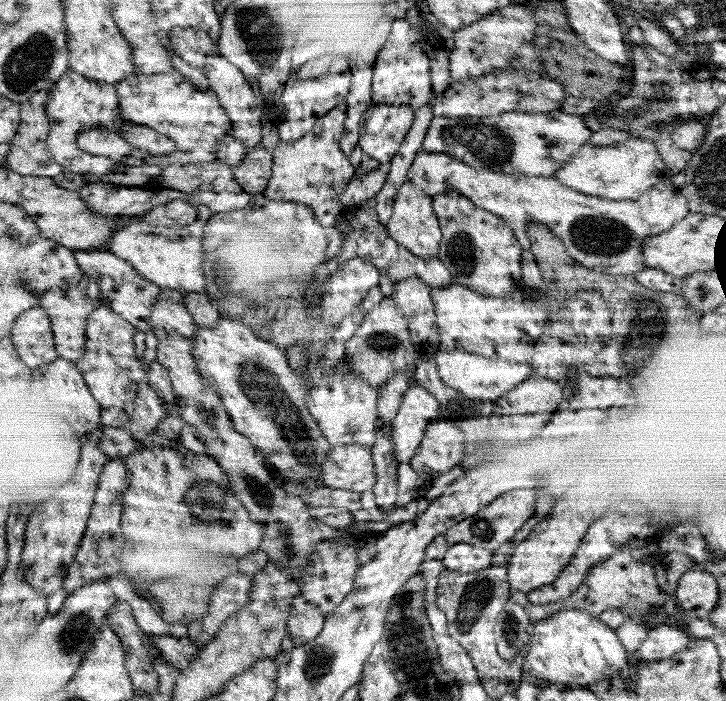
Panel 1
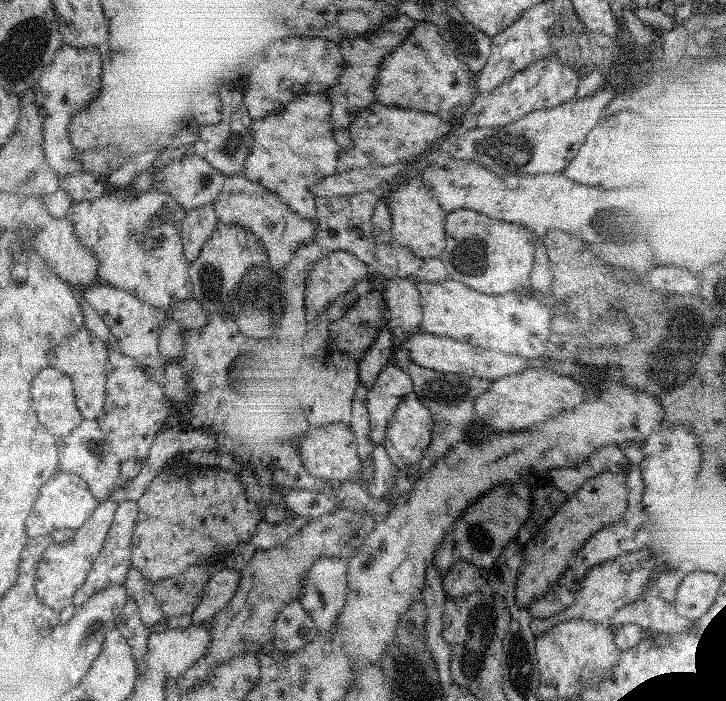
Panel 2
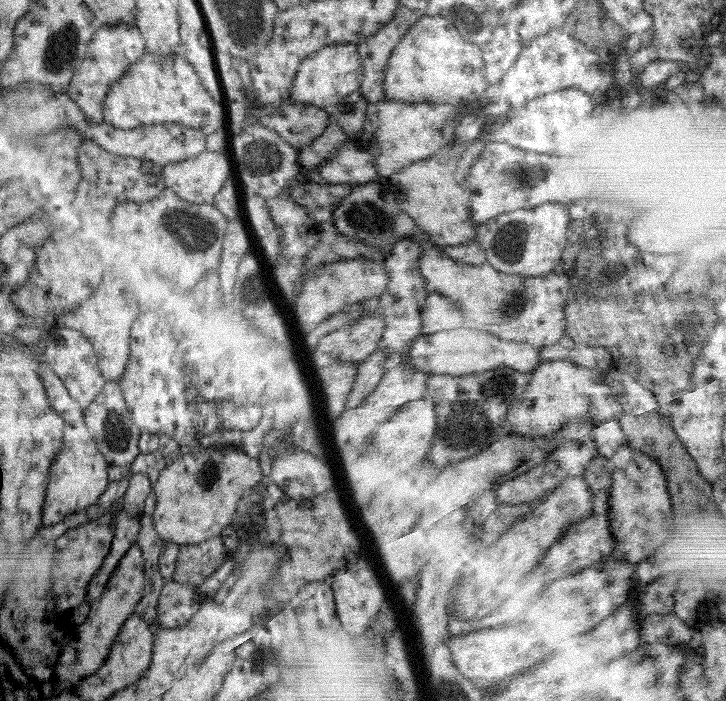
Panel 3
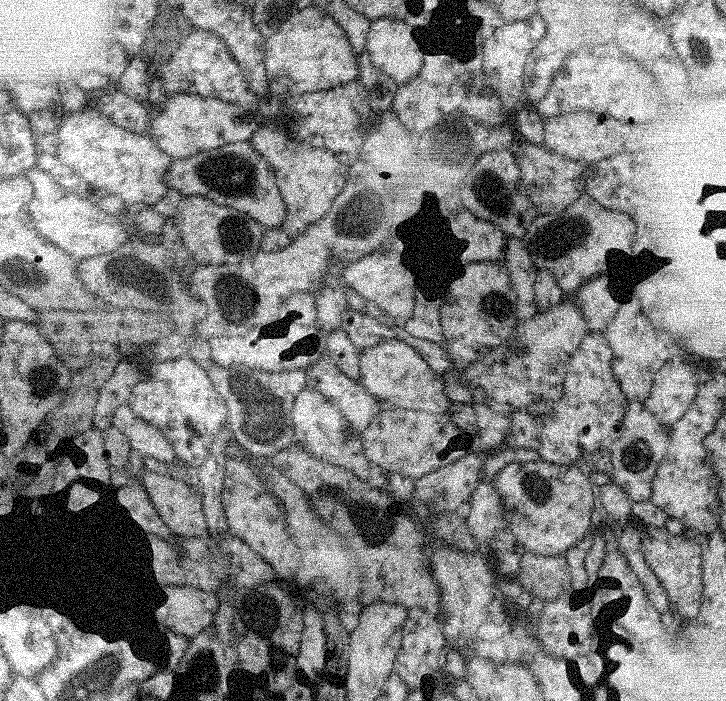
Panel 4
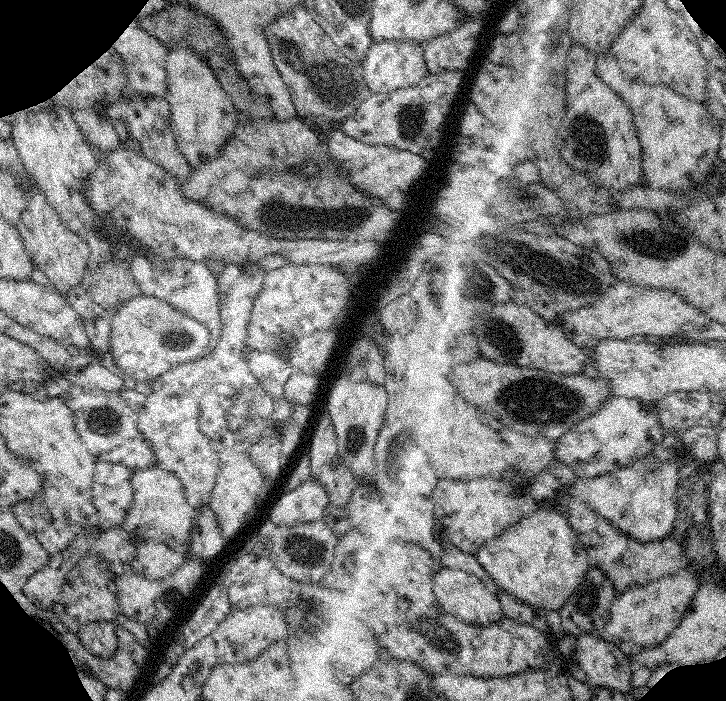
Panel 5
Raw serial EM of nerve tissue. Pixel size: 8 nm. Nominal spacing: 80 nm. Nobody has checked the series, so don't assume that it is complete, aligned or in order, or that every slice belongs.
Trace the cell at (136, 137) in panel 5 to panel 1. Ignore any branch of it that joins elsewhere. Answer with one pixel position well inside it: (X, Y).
(305, 624)

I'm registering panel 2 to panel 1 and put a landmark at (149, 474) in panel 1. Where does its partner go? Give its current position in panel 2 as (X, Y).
(159, 503)

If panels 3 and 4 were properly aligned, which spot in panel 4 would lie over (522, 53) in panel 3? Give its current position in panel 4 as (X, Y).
(229, 57)

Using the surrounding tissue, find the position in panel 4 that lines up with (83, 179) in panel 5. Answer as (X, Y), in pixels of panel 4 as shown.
(500, 654)

